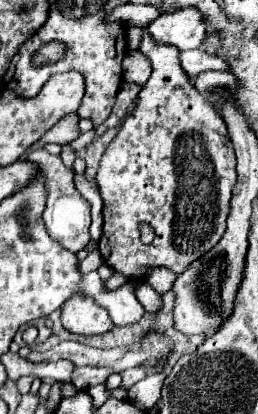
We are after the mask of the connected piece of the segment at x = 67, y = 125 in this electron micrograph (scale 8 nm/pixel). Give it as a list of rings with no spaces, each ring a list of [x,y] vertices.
[[[70,114],[70,116],[64,116],[52,130],[48,130],[42,138],[36,141],[32,146],[19,158],[21,161],[28,160],[28,153],[37,148],[41,148],[46,142],[54,142],[54,144],[68,144],[72,142],[74,138],[80,136],[78,132],[78,114]]]

